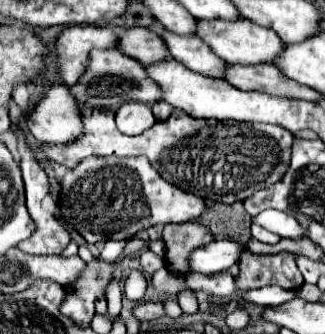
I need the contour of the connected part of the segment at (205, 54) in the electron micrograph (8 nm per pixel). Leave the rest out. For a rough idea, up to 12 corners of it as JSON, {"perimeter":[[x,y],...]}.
{"perimeter":[[157,29],[171,57],[207,77],[229,67],[197,35]]}

